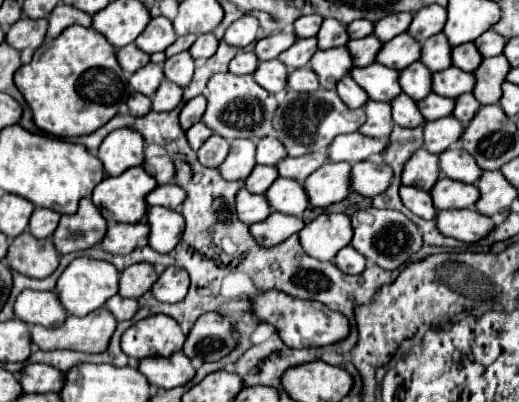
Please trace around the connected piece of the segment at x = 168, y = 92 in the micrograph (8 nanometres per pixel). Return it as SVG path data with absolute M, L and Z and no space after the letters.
M163 80L159 90L155 92L155 96L151 100L153 100L153 110L155 112L171 112L183 100L183 88L169 82L169 80Z

